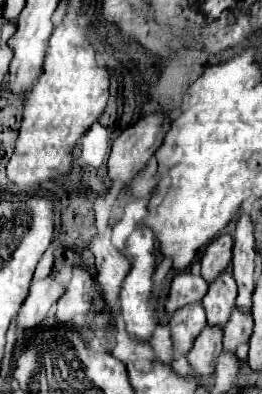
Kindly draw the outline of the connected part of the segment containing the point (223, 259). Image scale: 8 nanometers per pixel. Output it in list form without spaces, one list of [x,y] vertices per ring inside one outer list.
[[[219,235],[201,251],[201,275],[207,283],[211,283],[231,261],[231,249],[233,249],[233,237],[231,235]]]

